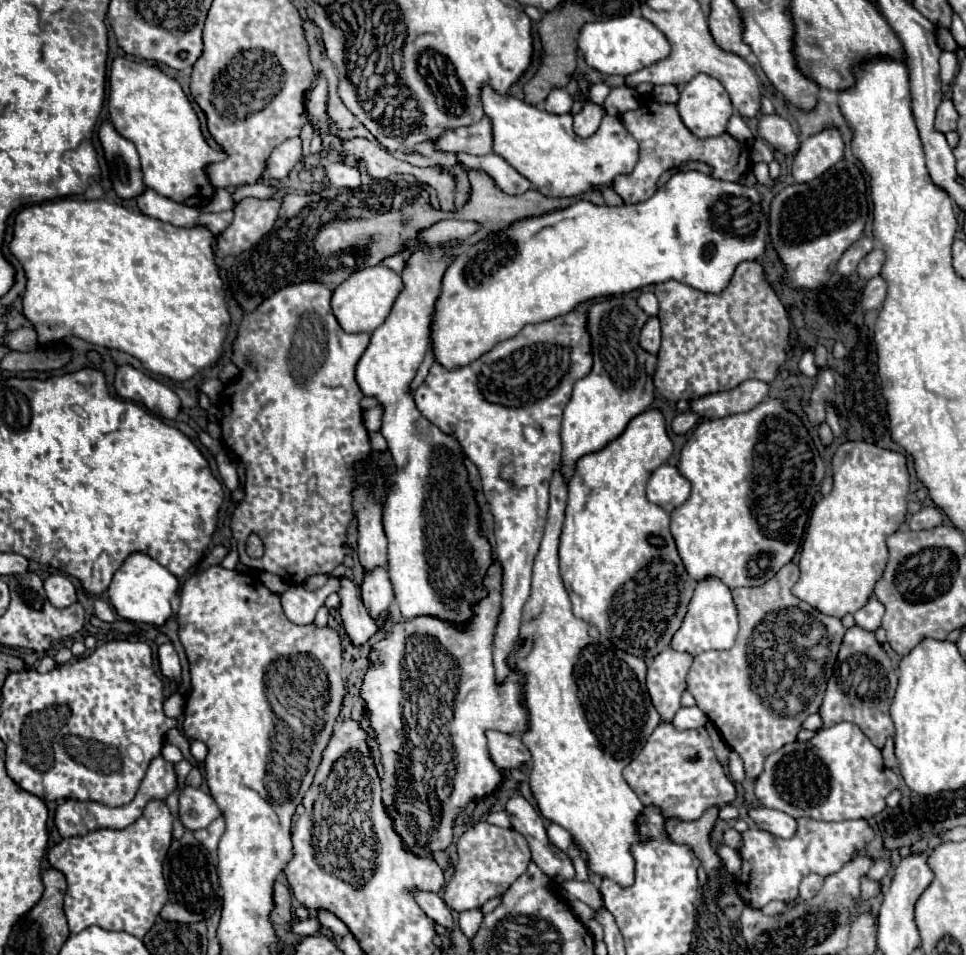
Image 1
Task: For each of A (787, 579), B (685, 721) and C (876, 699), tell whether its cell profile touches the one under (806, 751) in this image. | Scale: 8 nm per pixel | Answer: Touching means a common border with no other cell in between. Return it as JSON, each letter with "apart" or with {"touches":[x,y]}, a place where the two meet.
{"A":{"touches":[773,753]},"B":"apart","C":{"touches":[859,729]}}

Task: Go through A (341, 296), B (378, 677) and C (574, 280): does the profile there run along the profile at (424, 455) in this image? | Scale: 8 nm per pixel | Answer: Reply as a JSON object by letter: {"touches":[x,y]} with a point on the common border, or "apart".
{"A":{"touches":[393,304]},"B":{"touches":[472,607]},"C":{"touches":[434,307]}}

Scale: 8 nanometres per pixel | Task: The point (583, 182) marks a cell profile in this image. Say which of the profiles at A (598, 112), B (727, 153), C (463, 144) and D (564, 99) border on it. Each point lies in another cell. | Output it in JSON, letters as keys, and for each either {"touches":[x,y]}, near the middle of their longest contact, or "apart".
{"A":{"touches":[590,135]},"B":{"touches":[638,150]},"C":{"touches":[491,132]},"D":{"touches":[555,113]}}

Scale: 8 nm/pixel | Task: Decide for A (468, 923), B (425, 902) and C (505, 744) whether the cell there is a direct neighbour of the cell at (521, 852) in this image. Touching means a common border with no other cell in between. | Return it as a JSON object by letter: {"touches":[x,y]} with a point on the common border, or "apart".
{"A":{"touches":[470,909]},"B":{"touches":[445,904]},"C":"apart"}

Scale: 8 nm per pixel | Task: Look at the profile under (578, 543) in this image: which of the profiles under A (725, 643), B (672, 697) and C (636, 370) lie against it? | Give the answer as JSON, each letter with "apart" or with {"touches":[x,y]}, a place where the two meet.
{"A":{"touches":[685,615]},"B":{"touches":[657,654]},"C":{"touches":[607,444]}}

